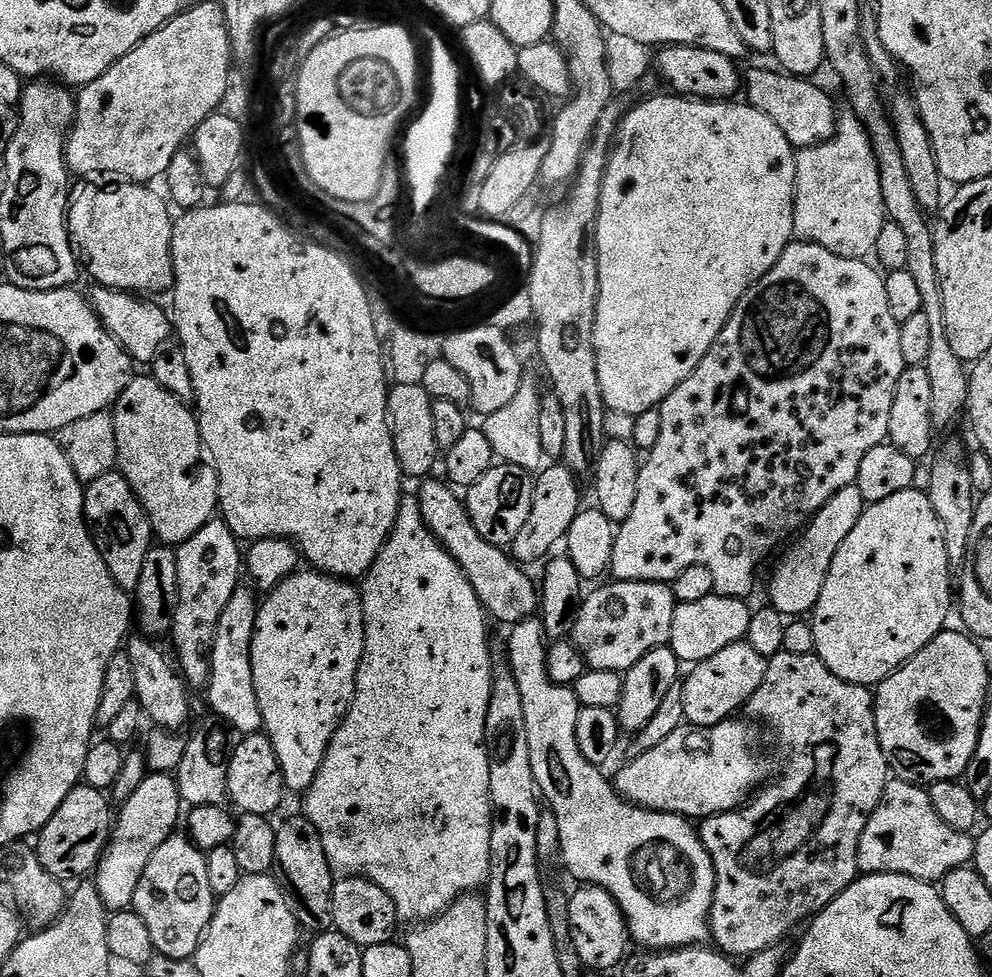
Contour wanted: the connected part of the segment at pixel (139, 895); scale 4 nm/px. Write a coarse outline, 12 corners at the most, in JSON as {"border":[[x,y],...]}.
{"border":[[173,834],[150,858],[132,908],[152,947],[196,955],[218,898],[206,855]]}

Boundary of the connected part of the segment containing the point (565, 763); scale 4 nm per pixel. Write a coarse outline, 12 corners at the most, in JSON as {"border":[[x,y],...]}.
{"border":[[542,620],[509,632],[530,770],[567,875],[641,949],[707,945],[716,875],[683,816],[578,750]]}

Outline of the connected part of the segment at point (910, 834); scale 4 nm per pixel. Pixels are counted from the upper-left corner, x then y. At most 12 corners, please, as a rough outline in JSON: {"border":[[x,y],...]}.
{"border":[[889,779],[858,846],[860,872],[939,882],[975,839],[921,785]]}

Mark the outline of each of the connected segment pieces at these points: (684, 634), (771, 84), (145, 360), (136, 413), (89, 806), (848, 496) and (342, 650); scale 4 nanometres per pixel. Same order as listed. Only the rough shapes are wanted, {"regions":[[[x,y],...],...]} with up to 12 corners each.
{"regions":[[[715,594],[677,603],[670,641],[685,665],[741,643],[753,609]],[[752,68],[747,103],[793,149],[827,140],[832,100],[811,79]],[[93,283],[102,326],[137,365],[151,365],[174,332],[147,299]],[[151,374],[114,405],[118,470],[164,546],[217,515],[200,421]],[[81,782],[35,837],[55,880],[100,863],[113,801]],[[856,484],[809,520],[768,584],[771,607],[816,607],[865,507]],[[297,570],[263,597],[254,690],[289,793],[352,705],[361,589]]]}

